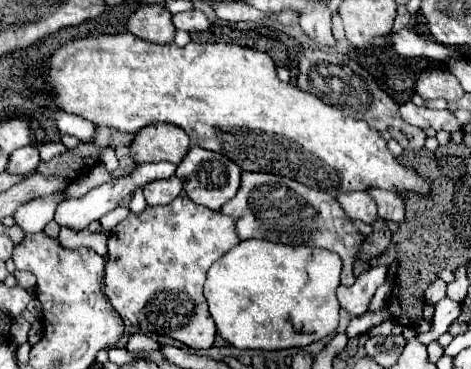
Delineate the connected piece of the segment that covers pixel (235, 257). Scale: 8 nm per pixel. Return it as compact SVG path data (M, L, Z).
M242 240L210 266L204 284L204 296L220 336L232 346L244 350L306 348L316 340L332 336L338 328L340 304L336 298L336 288L340 284L340 270L342 260L330 250L310 248L306 244L288 246L268 240Z

